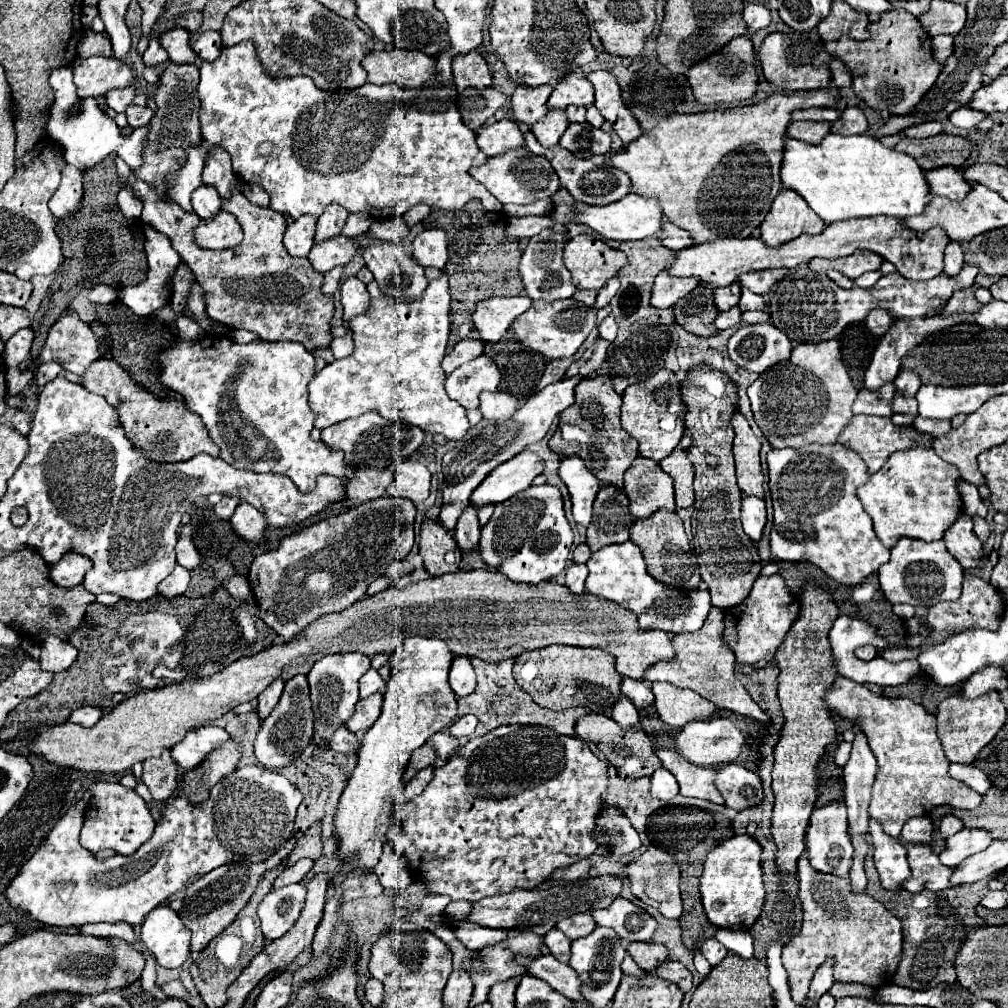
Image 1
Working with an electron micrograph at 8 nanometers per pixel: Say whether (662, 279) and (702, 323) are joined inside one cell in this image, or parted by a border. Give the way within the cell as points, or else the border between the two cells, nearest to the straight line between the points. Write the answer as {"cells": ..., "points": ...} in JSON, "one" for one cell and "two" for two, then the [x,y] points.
{"cells":"two","points":[[673,308],[674,305],[676,305],[676,303],[680,301],[680,299],[686,298],[689,294],[691,294],[691,292],[694,291]]}

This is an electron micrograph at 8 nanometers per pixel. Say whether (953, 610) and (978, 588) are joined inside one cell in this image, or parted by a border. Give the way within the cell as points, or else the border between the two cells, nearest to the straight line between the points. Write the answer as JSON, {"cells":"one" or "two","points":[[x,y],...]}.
{"cells":"one","points":[[963,602]]}

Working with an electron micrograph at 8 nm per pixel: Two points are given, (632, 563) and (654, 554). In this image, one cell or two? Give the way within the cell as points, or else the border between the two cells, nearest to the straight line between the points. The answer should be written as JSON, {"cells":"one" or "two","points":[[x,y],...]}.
{"cells":"two","points":[[629,540],[633,541],[642,551],[649,574],[663,586],[669,587],[671,590],[695,591],[702,585]]}

